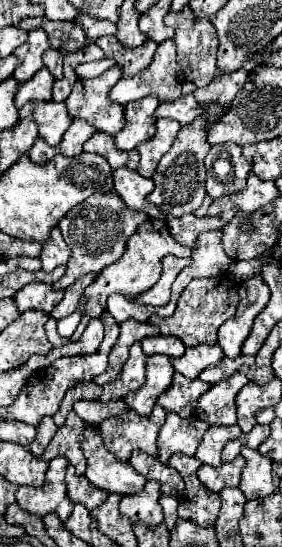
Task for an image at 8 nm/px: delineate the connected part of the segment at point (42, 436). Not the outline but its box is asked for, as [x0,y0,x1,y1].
[31,418,57,456]

